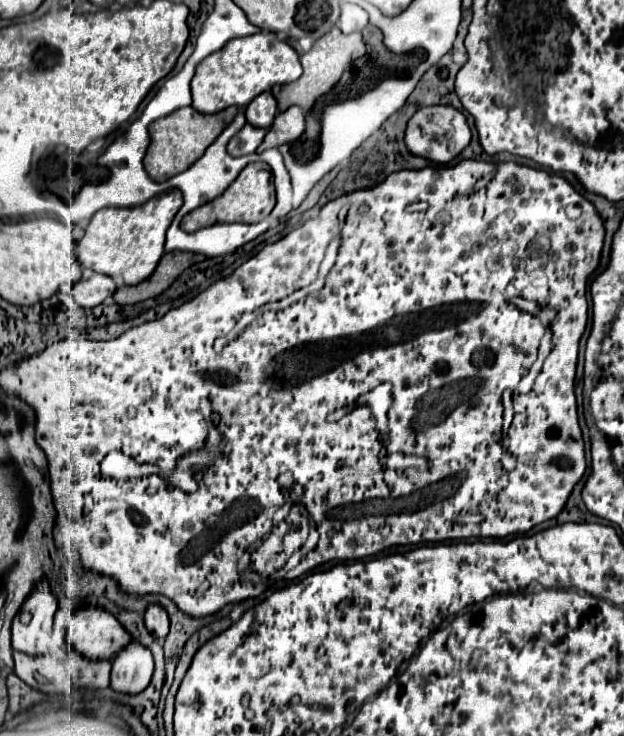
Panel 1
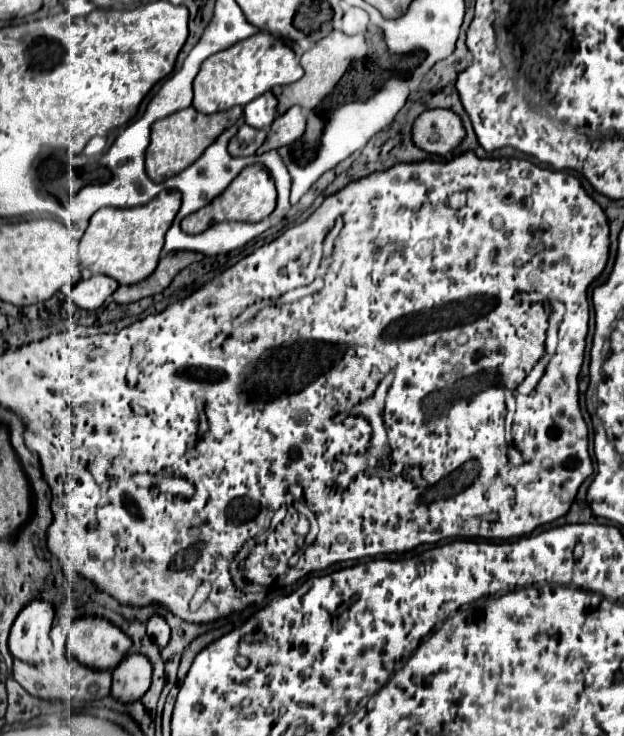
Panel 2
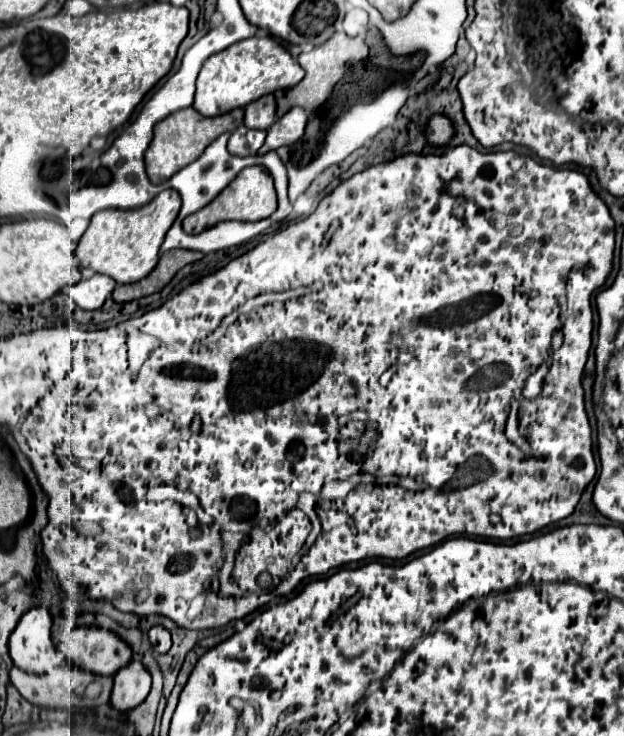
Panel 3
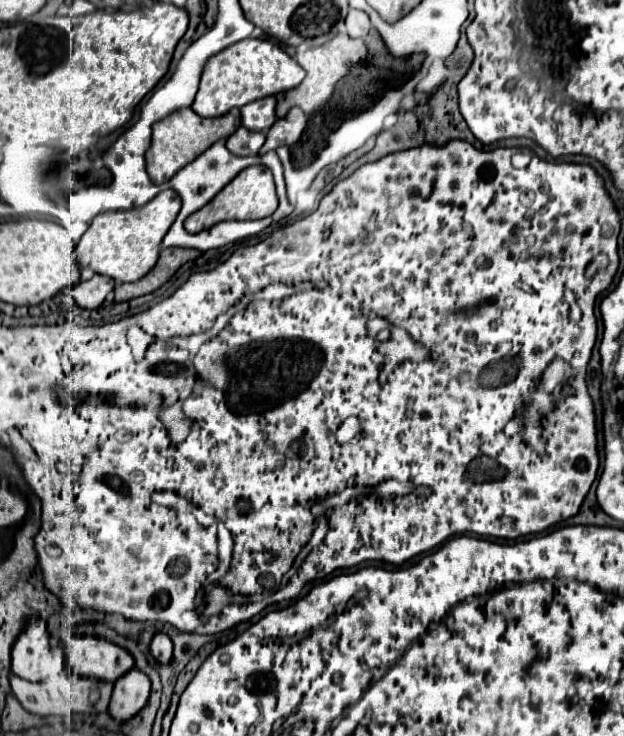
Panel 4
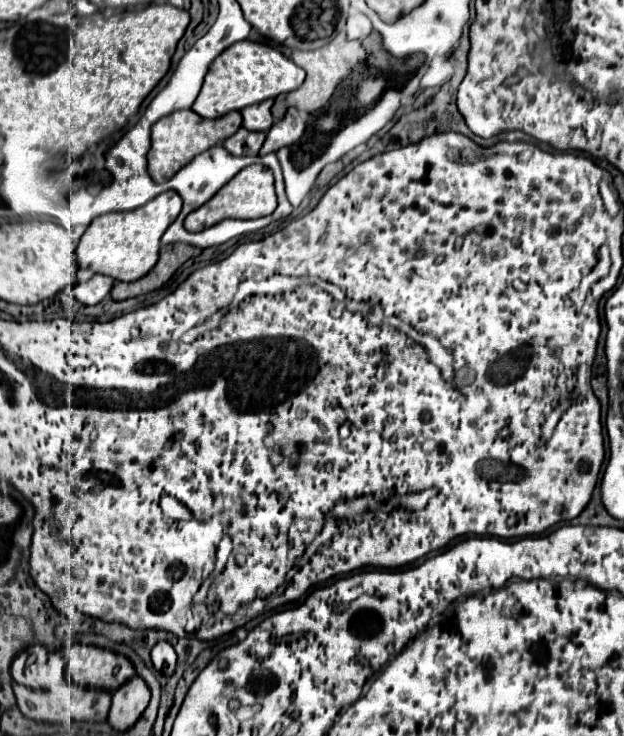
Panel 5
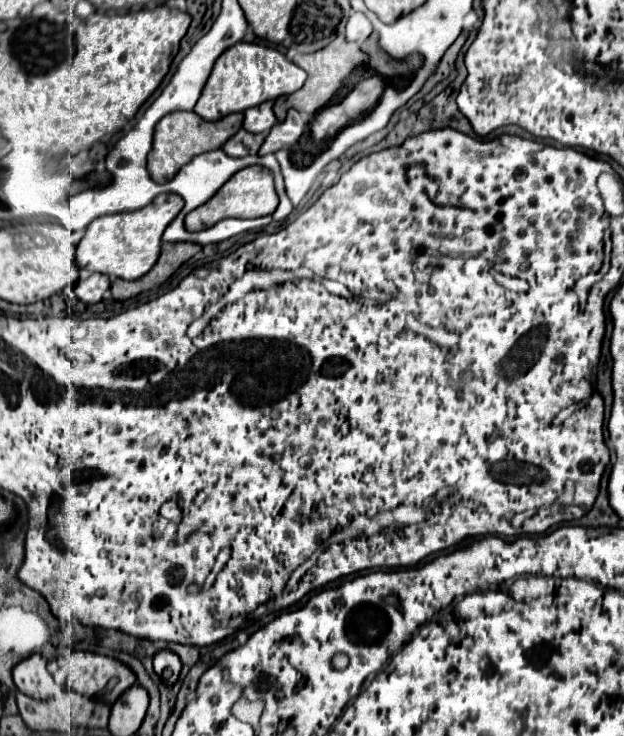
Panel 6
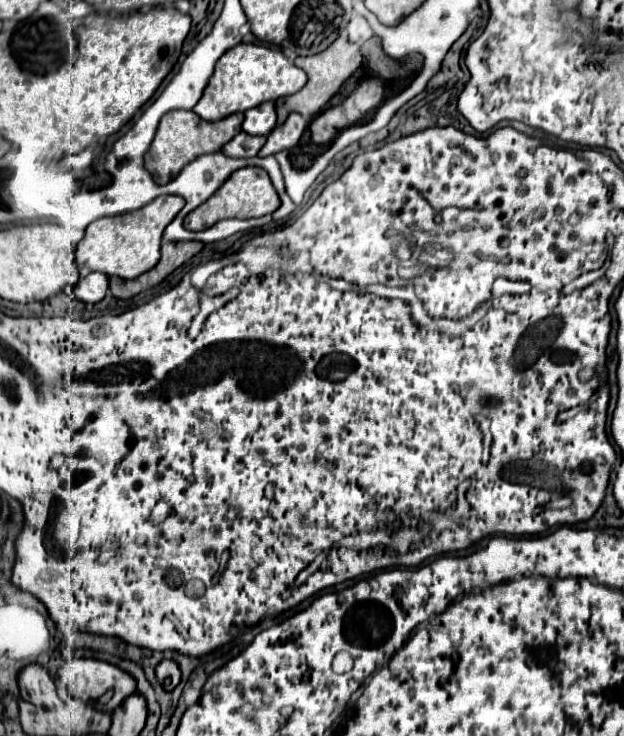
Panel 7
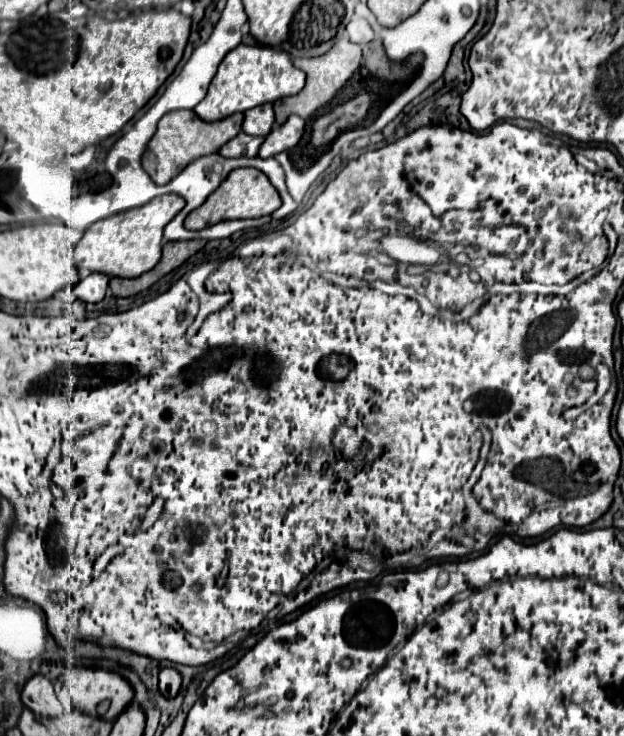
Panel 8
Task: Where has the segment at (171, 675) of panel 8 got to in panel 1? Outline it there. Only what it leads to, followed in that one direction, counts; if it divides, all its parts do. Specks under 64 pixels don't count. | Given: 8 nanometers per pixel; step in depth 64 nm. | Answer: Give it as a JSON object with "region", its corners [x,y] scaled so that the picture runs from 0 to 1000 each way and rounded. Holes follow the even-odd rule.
{"region":[[[240,821],[231,832],[231,845],[240,861],[247,861],[253,870],[263,870],[269,861],[269,834],[256,821]]]}

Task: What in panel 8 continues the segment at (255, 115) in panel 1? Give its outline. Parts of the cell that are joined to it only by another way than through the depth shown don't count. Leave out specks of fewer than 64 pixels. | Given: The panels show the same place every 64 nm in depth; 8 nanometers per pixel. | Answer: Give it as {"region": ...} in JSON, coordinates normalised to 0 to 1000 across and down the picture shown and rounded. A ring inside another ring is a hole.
{"region":[[[410,144],[407,149],[397,149],[391,155],[388,177],[404,185],[429,185],[436,168],[439,168],[439,149],[436,144]]]}

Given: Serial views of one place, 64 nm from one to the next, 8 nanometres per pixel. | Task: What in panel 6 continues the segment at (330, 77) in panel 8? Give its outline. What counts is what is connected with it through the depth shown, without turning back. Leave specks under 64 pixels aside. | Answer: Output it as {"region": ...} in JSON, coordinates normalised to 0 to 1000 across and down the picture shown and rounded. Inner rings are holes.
{"region":[[[548,46],[538,49],[529,63],[510,68],[510,71],[500,71],[500,73],[474,73],[471,79],[471,87],[478,87],[484,95],[490,95],[494,101],[494,109],[490,109],[490,117],[484,117],[484,122],[478,122],[478,128],[465,128],[458,133],[446,133],[439,139],[439,155],[446,163],[455,163],[455,155],[458,149],[465,147],[474,147],[478,152],[490,152],[490,155],[506,155],[532,130],[535,125],[545,120],[548,109],[574,90],[583,84],[583,71],[580,65],[571,60],[571,57],[558,57]]]}

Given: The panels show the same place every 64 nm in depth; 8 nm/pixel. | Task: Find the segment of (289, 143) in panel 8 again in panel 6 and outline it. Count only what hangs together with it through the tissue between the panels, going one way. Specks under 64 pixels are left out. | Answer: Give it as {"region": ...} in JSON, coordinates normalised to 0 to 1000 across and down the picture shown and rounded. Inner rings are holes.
{"region":[[[462,149],[458,163],[455,166],[446,166],[433,177],[433,182],[426,185],[426,190],[423,190],[423,196],[420,196],[420,201],[417,201],[413,209],[420,209],[420,212],[423,209],[436,209],[436,207],[446,207],[455,198],[474,196],[478,188],[484,185],[484,179],[487,179],[487,171],[490,168],[487,168],[487,160],[481,158],[481,152]]]}

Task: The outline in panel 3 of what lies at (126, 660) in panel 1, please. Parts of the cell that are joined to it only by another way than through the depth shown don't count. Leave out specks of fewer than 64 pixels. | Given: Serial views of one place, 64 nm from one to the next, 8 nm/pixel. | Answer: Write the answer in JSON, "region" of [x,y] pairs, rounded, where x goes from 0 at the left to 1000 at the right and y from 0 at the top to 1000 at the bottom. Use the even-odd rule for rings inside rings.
{"region":[[[208,899],[183,916],[183,935],[176,957],[189,965],[218,962],[240,940],[240,913],[228,899]]]}

